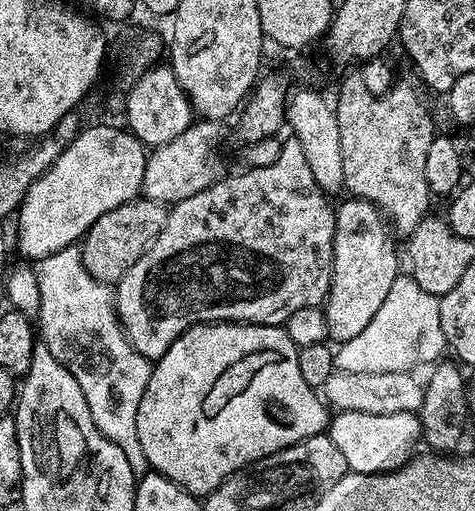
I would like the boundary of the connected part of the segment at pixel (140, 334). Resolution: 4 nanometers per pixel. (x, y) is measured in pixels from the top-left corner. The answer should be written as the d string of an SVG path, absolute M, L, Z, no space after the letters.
M295 138L285 139L280 146L278 158L270 162L270 166L261 168L245 167L245 172L236 172L233 176L221 175L206 190L186 198L182 202L171 205L166 226L154 238L154 242L134 262L124 277L114 285L114 303L116 317L120 320L120 326L124 329L124 337L142 354L149 362L160 359L166 350L188 328L196 324L219 324L231 322L233 324L274 324L287 325L290 314L297 310L303 310L305 306L321 307L328 298L330 282L332 281L332 255L334 254L334 230L336 229L336 209L329 193L320 189L318 182L314 182L314 174L310 174L310 166L306 166L306 153Z

